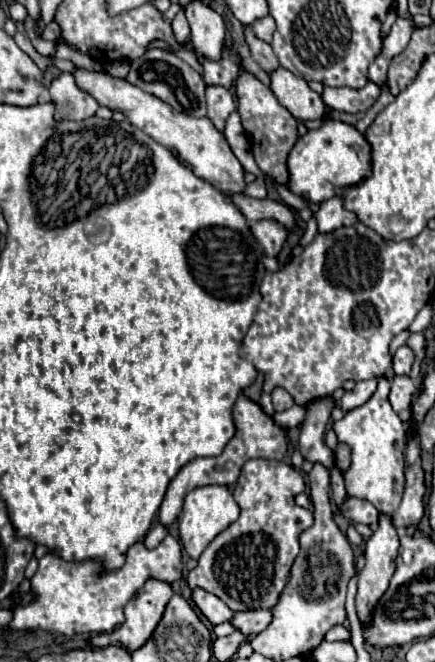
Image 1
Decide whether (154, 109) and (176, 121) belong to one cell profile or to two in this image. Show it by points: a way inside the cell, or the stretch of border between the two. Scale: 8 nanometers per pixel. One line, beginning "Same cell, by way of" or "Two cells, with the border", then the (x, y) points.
Same cell, by way of (160, 120)

